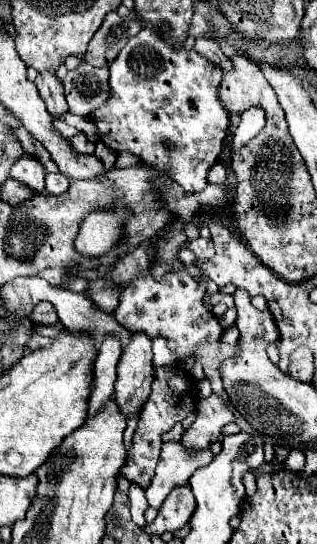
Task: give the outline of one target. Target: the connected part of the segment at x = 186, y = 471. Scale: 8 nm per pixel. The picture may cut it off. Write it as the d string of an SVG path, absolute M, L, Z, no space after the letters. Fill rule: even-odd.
M170 441L162 445L160 463L156 467L156 475L146 489L146 499L154 509L160 509L172 487L188 483L192 471L208 465L214 459L212 451L188 453L180 445L180 441Z

